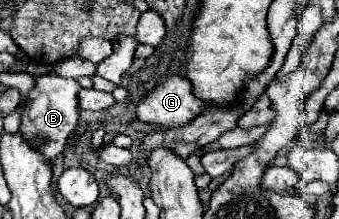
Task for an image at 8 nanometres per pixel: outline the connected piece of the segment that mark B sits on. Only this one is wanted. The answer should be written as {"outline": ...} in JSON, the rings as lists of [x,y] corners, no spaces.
{"outline":[[[54,73],[34,75],[34,81],[36,81],[36,85],[28,93],[24,113],[20,117],[20,133],[34,149],[38,149],[44,155],[46,163],[54,165],[54,161],[64,151],[68,135],[76,127],[78,111],[80,111],[78,109],[78,91],[82,87],[78,85],[76,79],[62,79],[62,77],[56,77]]]}

